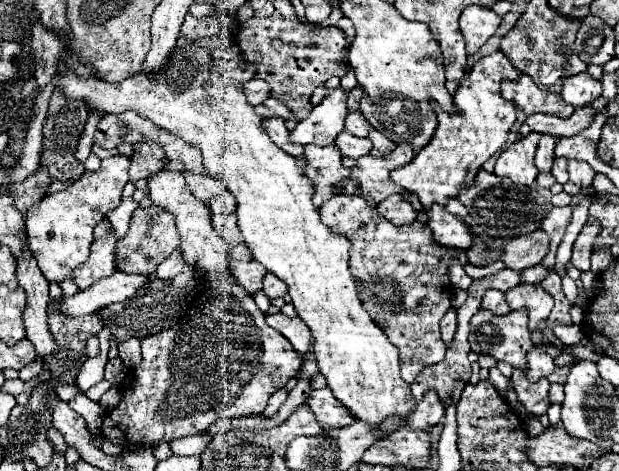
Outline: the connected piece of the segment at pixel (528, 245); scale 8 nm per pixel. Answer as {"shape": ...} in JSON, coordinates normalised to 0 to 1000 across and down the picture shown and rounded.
{"shape":[[[871,486],[864,495],[842,499],[829,507],[822,520],[816,520],[809,550],[822,571],[845,575],[851,567],[868,563],[871,546],[884,541],[884,529],[887,529],[887,503],[877,486]]]}

